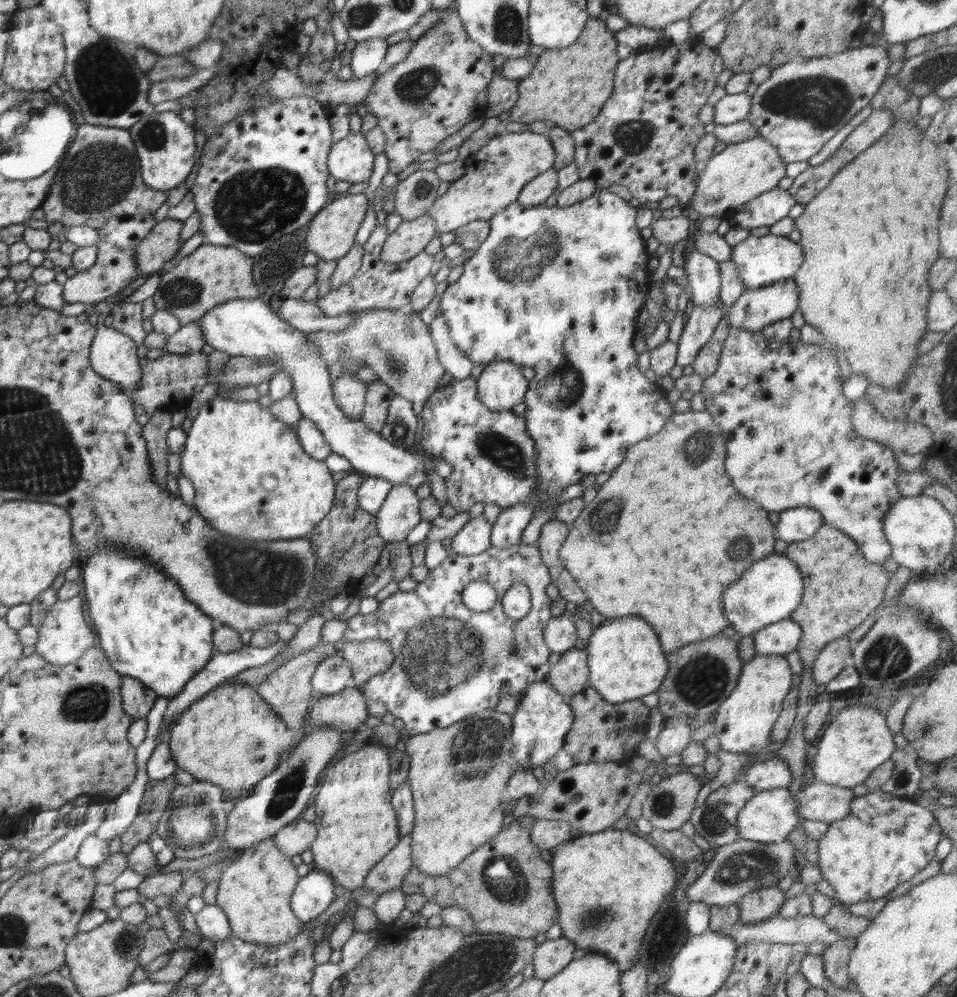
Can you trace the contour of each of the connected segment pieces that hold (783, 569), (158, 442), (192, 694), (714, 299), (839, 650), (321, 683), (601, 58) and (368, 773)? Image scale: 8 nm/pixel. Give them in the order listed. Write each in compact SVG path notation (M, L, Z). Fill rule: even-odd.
M773 552L766 558L755 562L748 568L748 572L744 572L740 576L734 586L728 586L724 590L724 596L722 596L722 602L724 602L723 615L729 622L729 626L732 626L740 636L753 635L757 630L763 629L765 626L789 618L800 604L803 590L804 581L797 564L792 562L784 553L777 555Z
M166 412L155 413L144 428L144 438L147 439L148 461L154 480L166 488L166 475L168 473L169 450L166 444L167 434L170 431L171 415Z
M278 640L274 644L264 648L258 648L255 646L246 645L240 650L231 653L220 653L216 650L213 651L212 659L210 663L206 664L206 667L202 669L198 674L195 674L185 685L184 688L172 699L168 700L168 706L163 716L163 722L159 726L159 731L155 736L156 744L167 740L170 734L168 730L172 728L174 720L182 714L191 704L194 704L198 699L202 698L207 692L210 692L213 688L216 688L224 680L231 679L239 672L251 667L261 666L270 661L274 661L283 650L285 650L285 641Z
M697 250L684 254L684 258L683 269L687 273L691 306L713 305L720 301L721 276L718 261Z
M847 637L829 642L817 656L812 665L815 683L826 684L846 669L846 658L852 653L853 645Z
M336 654L322 661L311 678L314 693L320 692L324 696L339 693L353 683L350 665Z
M605 14L590 16L580 37L571 46L543 51L532 72L519 81L519 97L509 110L510 121L545 122L546 135L555 150L553 168L557 171L574 160L575 144L569 133L590 124L600 114L614 88L619 43L615 33L605 25Z
M370 744L332 762L326 769L312 799L316 809L317 835L311 844L313 867L324 871L345 892L360 889L368 872L399 841L396 813L390 804L390 749Z

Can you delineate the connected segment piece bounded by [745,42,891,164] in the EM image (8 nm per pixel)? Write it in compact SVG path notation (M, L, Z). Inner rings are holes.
M872 42L832 56L796 57L772 69L768 80L752 91L752 106L745 119L757 128L757 136L776 147L786 164L808 160L853 116L871 104L890 65L887 48Z

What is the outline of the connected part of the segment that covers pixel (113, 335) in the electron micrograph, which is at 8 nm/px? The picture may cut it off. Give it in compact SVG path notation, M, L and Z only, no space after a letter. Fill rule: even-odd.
M102 323L99 324L97 329L99 333L96 334L91 348L92 366L105 379L118 382L129 393L133 393L140 386L141 379L140 358L136 355L137 346L134 339L131 335L124 334L123 331L116 330L111 326L106 327Z

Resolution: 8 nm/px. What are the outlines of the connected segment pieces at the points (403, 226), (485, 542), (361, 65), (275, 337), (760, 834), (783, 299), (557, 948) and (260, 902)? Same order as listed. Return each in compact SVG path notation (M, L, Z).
M427 214L411 221L403 220L383 244L382 262L396 264L414 258L426 248L436 233L436 223Z
M478 516L458 531L452 538L452 552L457 555L470 556L480 554L491 547L492 526L484 516Z
M384 37L358 43L349 62L353 78L364 78L378 69L388 48Z
M258 297L234 299L215 306L196 321L201 326L205 344L215 350L223 350L231 354L232 358L258 357L284 371L292 379L293 395L300 413L316 424L332 451L344 456L350 462L353 472L368 477L379 476L394 485L406 484L412 474L418 470L426 473L429 466L444 479L452 472L453 466L441 458L430 462L430 455L424 454L419 448L397 447L379 432L367 429L362 420L350 421L350 417L334 401L335 372L321 358L317 346L307 340L306 332L294 328L277 316L274 304L267 305Z
M787 787L765 790L748 800L737 816L739 838L756 842L782 842L798 826L800 813L796 812L798 799L793 798Z
M794 280L744 291L729 308L729 327L760 331L776 321L789 320L798 310L799 290Z
M564 937L538 945L531 960L534 977L543 981L558 974L574 957L575 945Z
M264 839L257 845L243 849L239 857L226 866L226 870L223 870L216 886L218 890L216 905L228 917L232 936L240 938L244 942L266 945L282 945L294 940L304 926L304 923L296 918L290 907L290 898L292 898L292 892L294 892L298 880L297 867L288 856L276 848L274 839Z

